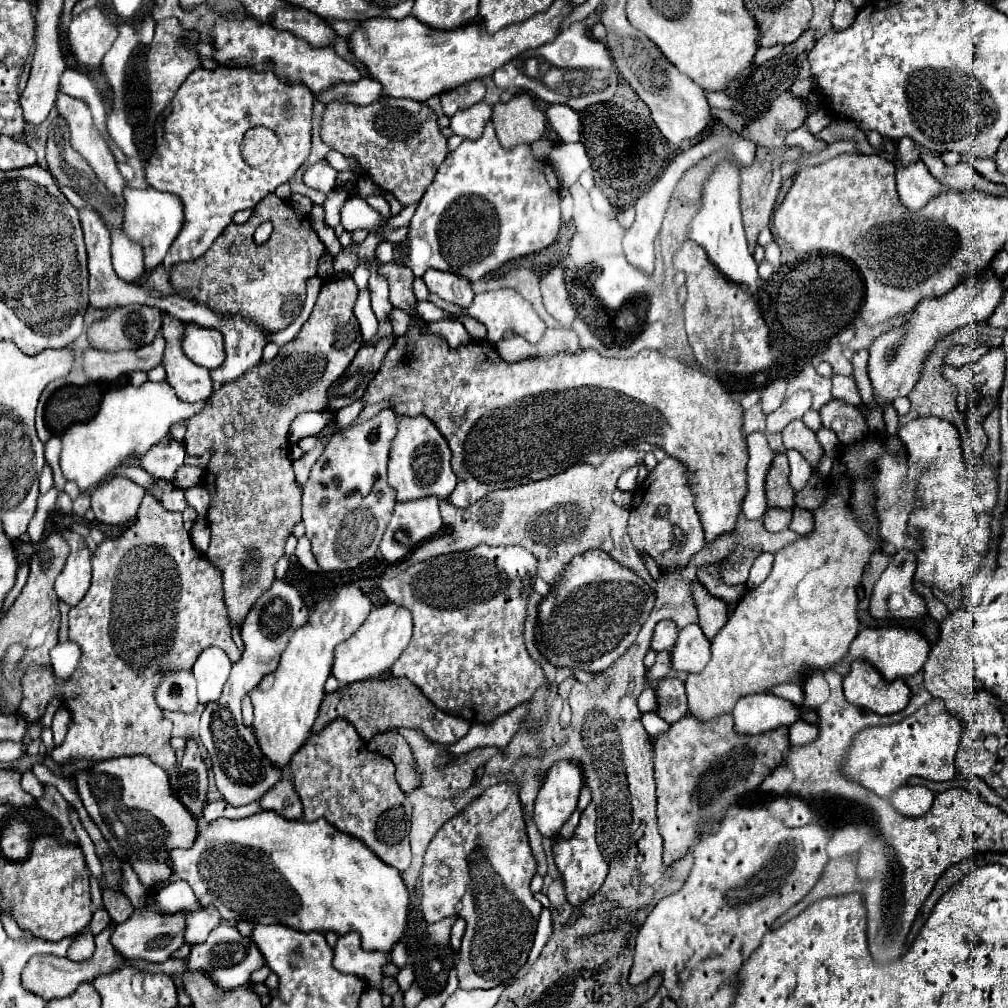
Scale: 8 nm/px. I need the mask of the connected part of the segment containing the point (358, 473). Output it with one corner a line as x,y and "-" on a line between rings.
381,410
365,422
353,422
343,432
333,434
323,456
311,468
303,488
303,524
313,554
325,572
357,568
377,552
383,528
397,504
395,490
387,484
387,462
397,424
399,420
391,410

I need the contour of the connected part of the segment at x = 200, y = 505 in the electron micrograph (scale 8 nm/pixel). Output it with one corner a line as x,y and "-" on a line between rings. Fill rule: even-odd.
199,484
199,486
193,486
193,488
185,488
183,494
185,494
187,504
197,510
197,518
205,518
207,508
209,508
209,502
211,502
209,492

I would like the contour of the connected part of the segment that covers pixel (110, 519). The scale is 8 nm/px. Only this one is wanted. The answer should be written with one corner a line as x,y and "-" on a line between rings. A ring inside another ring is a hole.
107,480
91,494
91,508
95,520
101,524
121,524
135,516
139,500
143,500
143,486
131,480

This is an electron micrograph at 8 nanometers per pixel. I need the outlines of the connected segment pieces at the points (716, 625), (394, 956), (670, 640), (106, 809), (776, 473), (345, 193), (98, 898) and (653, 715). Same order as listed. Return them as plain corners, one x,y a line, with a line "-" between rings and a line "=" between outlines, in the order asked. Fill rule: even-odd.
691,582
691,596
695,600
699,612
699,626
703,628
705,636
711,640
729,620
729,604
709,594
705,586
699,582
=
399,940
393,950
391,950
391,962
397,966
397,968
403,968
405,962
407,962
407,944
405,940
=
661,620
657,626
655,626
655,632
653,632
653,640
651,640
651,648
655,652
661,652
661,650
671,650
675,646
675,640
677,640
677,624
673,620
=
123,756
107,762
99,762
91,766
91,770
79,770
75,772
77,778
77,790
83,800
85,810
89,812
91,820
97,824
101,830
103,838
109,842
111,850
131,864
133,872
139,876
141,884
145,890
155,888
157,884
161,886
163,882
169,882
171,868
169,868
169,852
175,848
185,848
195,844
195,838
199,834
199,824
197,818
187,812
187,808
181,804
181,800
175,796
167,772
153,764
147,756
=
777,452
771,462
771,468
765,478
765,496
769,506
787,508
787,504
795,504
795,490
789,484
789,462
783,452
=
335,188
327,194
325,202
323,202
323,208
325,208
325,222
327,226
335,228
339,222
341,222
341,208
343,204
349,200
349,190
345,188
=
90,873
90,895
91,895
91,901
95,904
96,909
102,909
103,903
102,903
102,892
101,892
99,881
96,877
94,877
=
645,712
643,714
643,726
651,736
659,736
661,732
665,734
669,730
669,724
657,714
657,712

